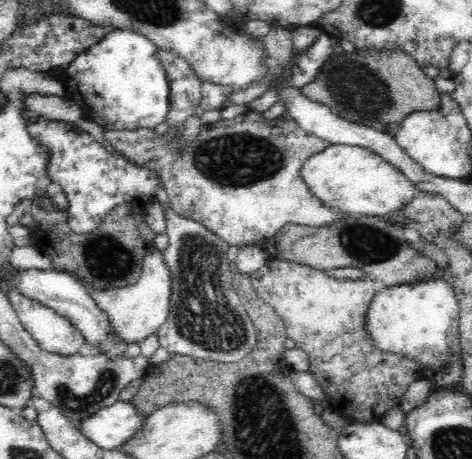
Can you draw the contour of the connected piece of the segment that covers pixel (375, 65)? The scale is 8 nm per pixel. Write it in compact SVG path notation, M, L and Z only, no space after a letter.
M356 49L353 53L333 54L328 59L327 64L323 64L323 68L316 74L316 79L302 86L300 91L313 102L327 105L345 120L359 124L364 120L399 124L407 115L417 111L441 110L445 103L445 97L437 91L435 81L423 72L411 55L404 54L403 51L375 52Z

